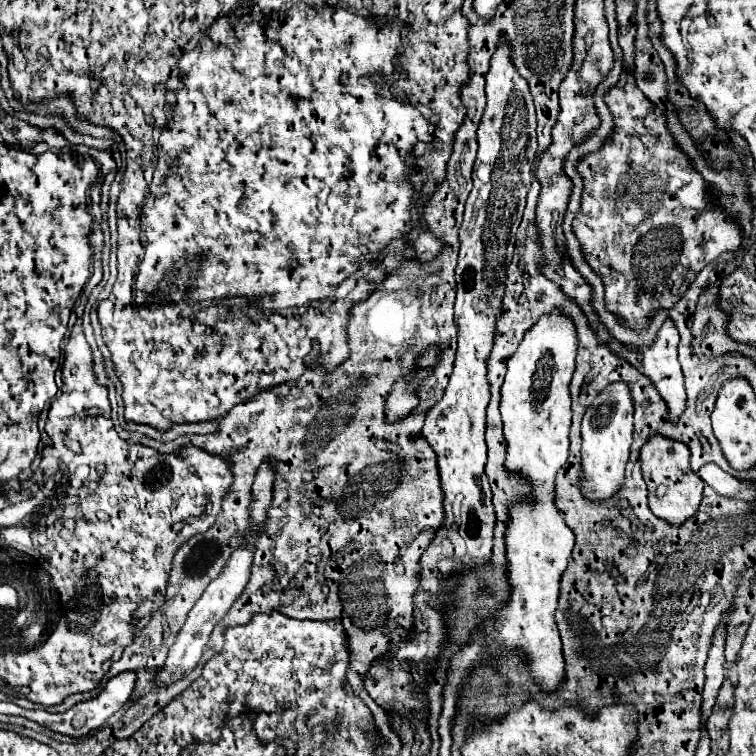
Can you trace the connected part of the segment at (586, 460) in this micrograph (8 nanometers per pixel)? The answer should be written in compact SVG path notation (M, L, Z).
M626 383L608 385L586 409L582 419L582 473L580 489L590 501L606 501L624 485L624 465L632 443L632 397Z

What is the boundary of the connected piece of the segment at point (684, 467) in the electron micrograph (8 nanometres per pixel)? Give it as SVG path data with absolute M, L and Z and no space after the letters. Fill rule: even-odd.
M654 435L640 451L642 477L648 487L648 507L658 517L670 523L672 527L680 527L684 521L698 513L698 505L702 501L704 481L692 473L690 469L690 451L684 443L666 439L662 435Z

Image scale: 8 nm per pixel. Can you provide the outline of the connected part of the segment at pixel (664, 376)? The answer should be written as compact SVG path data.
M666 319L662 329L658 331L656 341L648 349L632 351L632 349L622 347L622 359L628 359L628 363L636 365L636 369L640 369L640 373L644 373L648 379L652 379L652 385L658 389L660 397L668 405L668 417L670 417L672 423L678 423L678 419L682 417L682 413L686 409L684 377L682 377L682 369L680 369L680 363L678 363L678 341L680 341L680 337L678 337L678 331L676 331L672 319Z

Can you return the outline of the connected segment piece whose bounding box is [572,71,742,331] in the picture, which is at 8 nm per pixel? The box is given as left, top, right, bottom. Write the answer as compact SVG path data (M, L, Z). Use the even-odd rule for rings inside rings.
M622 71L616 87L612 87L608 91L608 95L604 95L604 101L608 103L608 109L612 111L612 119L616 119L616 131L612 131L612 139L608 139L608 143L604 143L596 153L590 153L590 155L582 157L578 161L578 165L576 165L576 171L584 179L584 189L582 189L580 209L578 209L578 213L576 213L574 221L572 221L572 231L574 231L576 239L580 241L580 247L582 247L586 263L594 269L596 275L600 275L600 279L604 283L604 307L610 313L614 313L628 329L642 331L642 329L646 329L650 325L650 319L652 319L652 315L656 311L672 309L678 303L678 299L684 297L684 293L688 291L690 283L696 279L696 275L708 263L712 263L714 259L718 259L726 251L736 251L740 241L742 241L742 231L740 231L740 227L732 219L728 219L724 215L724 211L720 207L716 207L714 199L708 193L708 187L706 187L704 179L692 169L688 157L678 147L674 147L674 139L668 133L668 129L666 129L664 113L658 113L656 105L650 103L644 95L632 95L632 75L628 75L628 71Z

